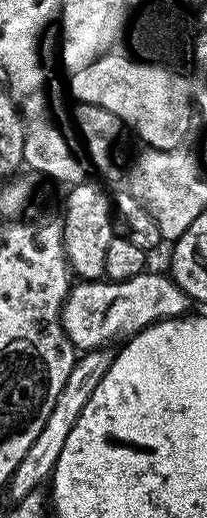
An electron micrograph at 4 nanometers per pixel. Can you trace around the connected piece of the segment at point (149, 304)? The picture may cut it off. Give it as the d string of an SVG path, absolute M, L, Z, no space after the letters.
M153 270L141 272L136 278L127 280L82 280L75 283L62 302L60 323L63 334L68 337L79 353L102 350L113 340L121 341L136 332L176 316L187 315L191 307L190 297L176 286L169 275Z

